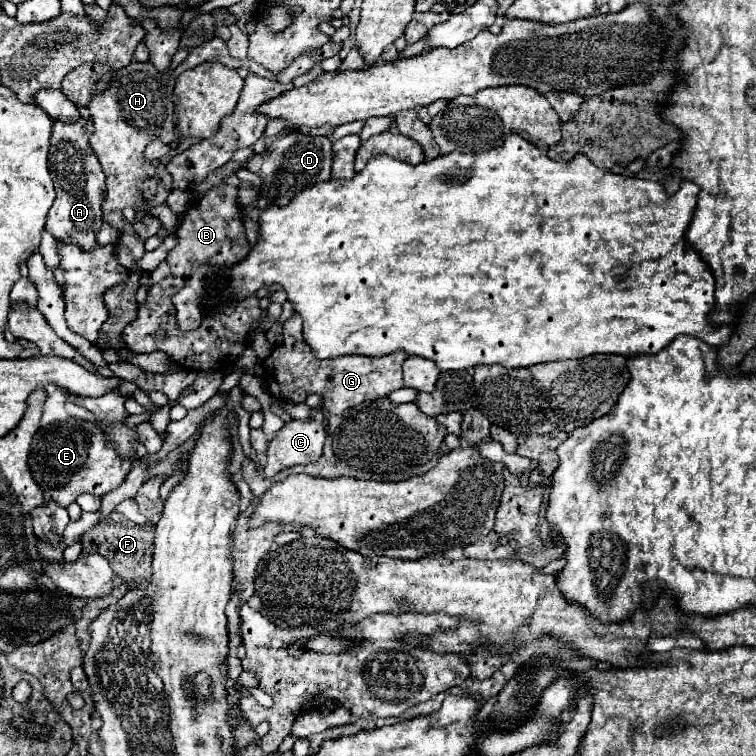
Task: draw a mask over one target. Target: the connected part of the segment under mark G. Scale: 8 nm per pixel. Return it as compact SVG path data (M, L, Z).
M292 313L292 317L284 323L284 341L274 347L274 351L262 363L262 379L278 401L304 403L308 395L318 393L330 413L342 415L354 405L386 397L390 391L400 389L404 359L404 351L394 351L382 357L342 355L336 359L316 359L310 345L302 339L302 317Z

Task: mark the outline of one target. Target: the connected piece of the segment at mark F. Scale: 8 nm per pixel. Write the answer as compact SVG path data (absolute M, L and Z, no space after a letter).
M114 511L108 515L108 519L104 519L102 525L98 525L90 533L82 535L80 543L82 543L82 555L100 553L106 559L110 559L112 567L128 583L128 587L146 587L148 585L148 581L152 577L150 559L152 559L152 551L154 551L154 525L152 523L138 525Z

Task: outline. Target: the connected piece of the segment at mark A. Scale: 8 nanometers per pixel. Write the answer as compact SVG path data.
M76 121L76 123L54 123L52 139L50 139L50 153L48 165L50 175L56 187L56 199L52 209L48 211L46 231L60 243L78 245L82 251L94 251L98 247L96 235L102 227L102 203L106 197L104 191L104 173L102 167L88 143L92 135L90 121Z

